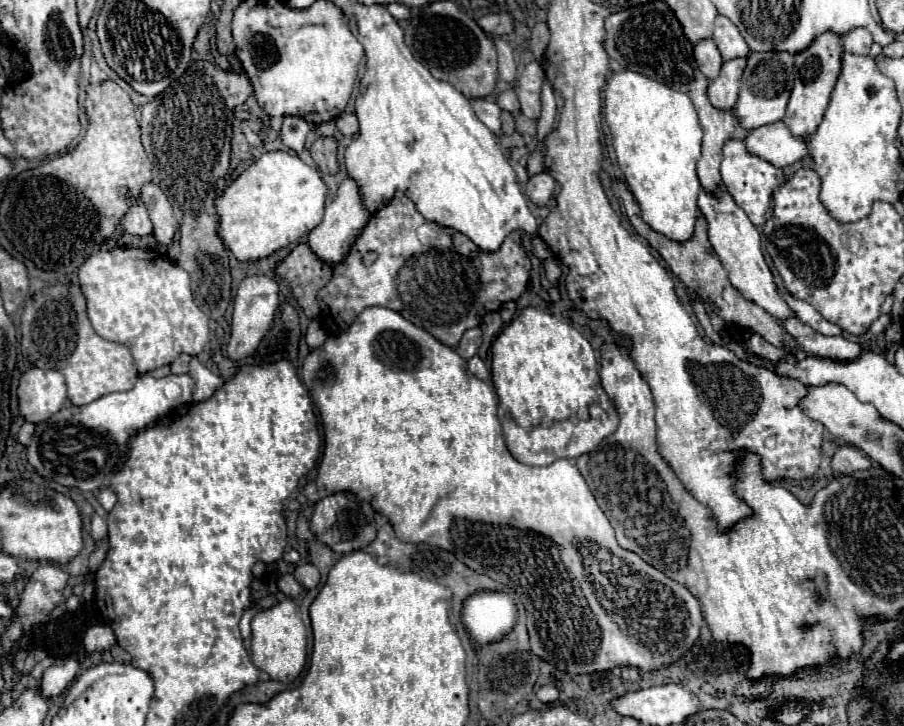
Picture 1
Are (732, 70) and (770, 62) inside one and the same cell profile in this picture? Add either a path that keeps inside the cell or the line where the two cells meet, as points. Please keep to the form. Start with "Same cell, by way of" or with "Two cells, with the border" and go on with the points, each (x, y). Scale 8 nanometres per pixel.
Two cells, with the border (732, 110), (734, 109), (734, 106), (737, 104), (741, 79), (746, 67), (746, 58)

